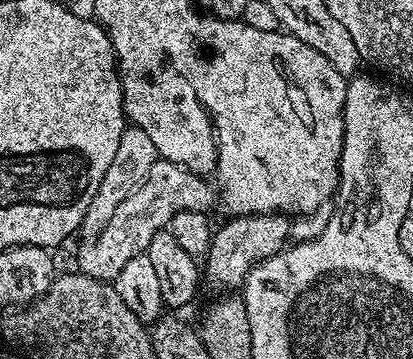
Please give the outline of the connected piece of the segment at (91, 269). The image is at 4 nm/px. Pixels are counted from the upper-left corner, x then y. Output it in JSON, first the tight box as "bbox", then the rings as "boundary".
{"bbox":[77,160,216,282],"boundary":[[[160,160],[152,164],[148,176],[136,187],[134,194],[116,208],[106,227],[85,243],[87,246],[78,254],[77,269],[102,282],[110,282],[132,256],[146,252],[148,244],[152,244],[152,236],[167,229],[176,212],[191,210],[206,214],[213,206],[216,206],[216,190],[207,179],[176,162]]]}

